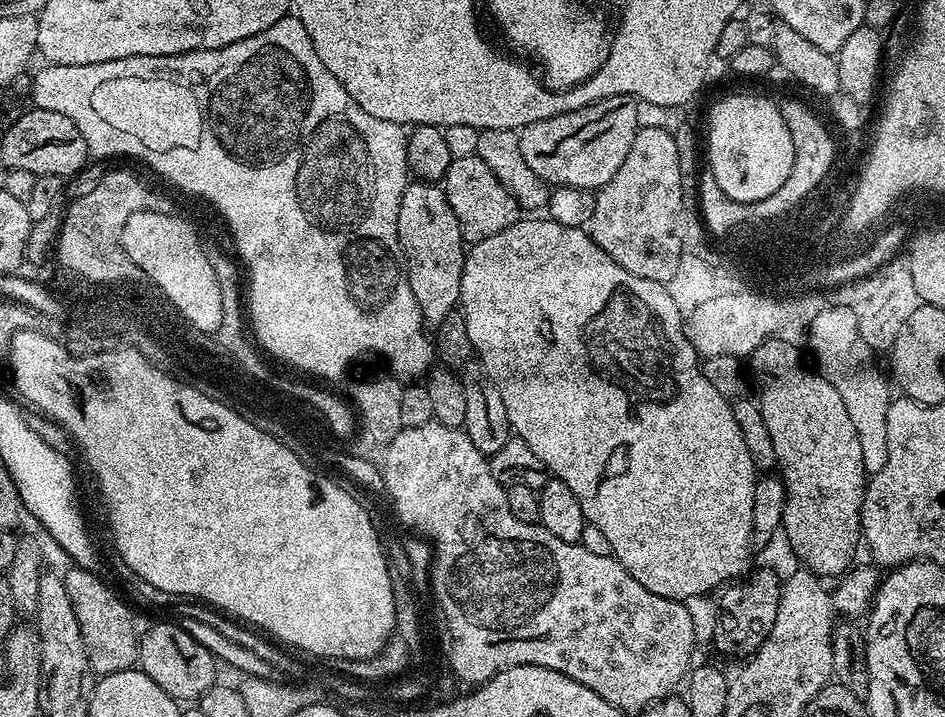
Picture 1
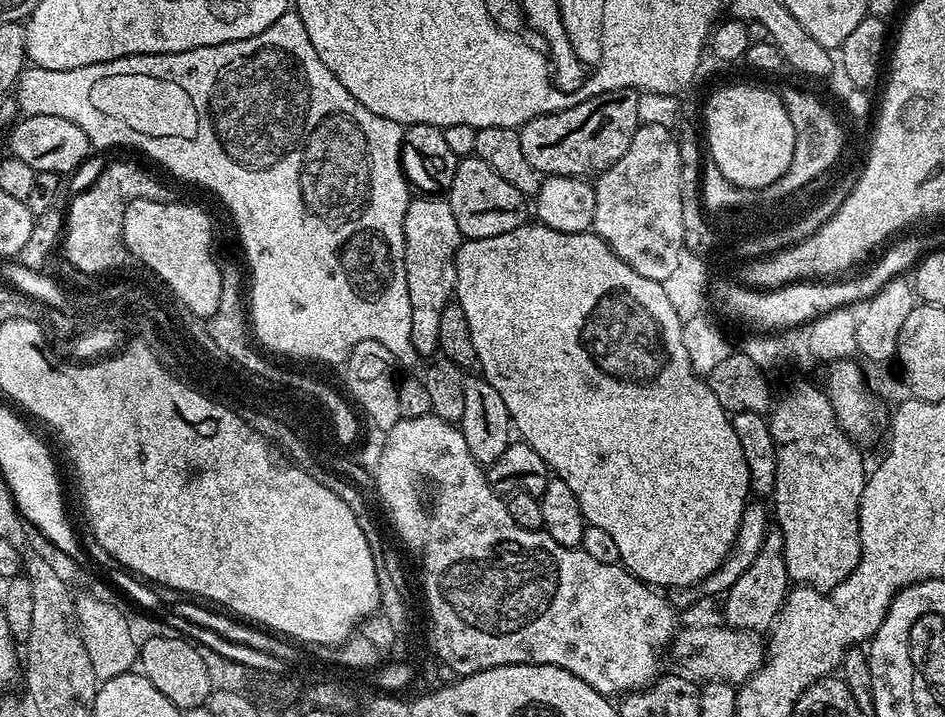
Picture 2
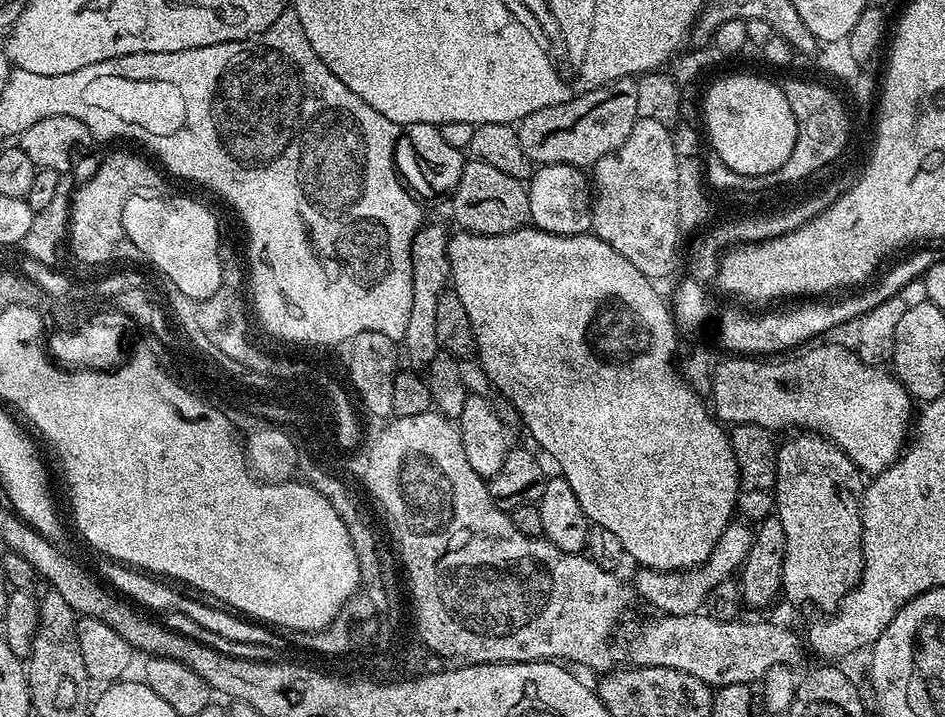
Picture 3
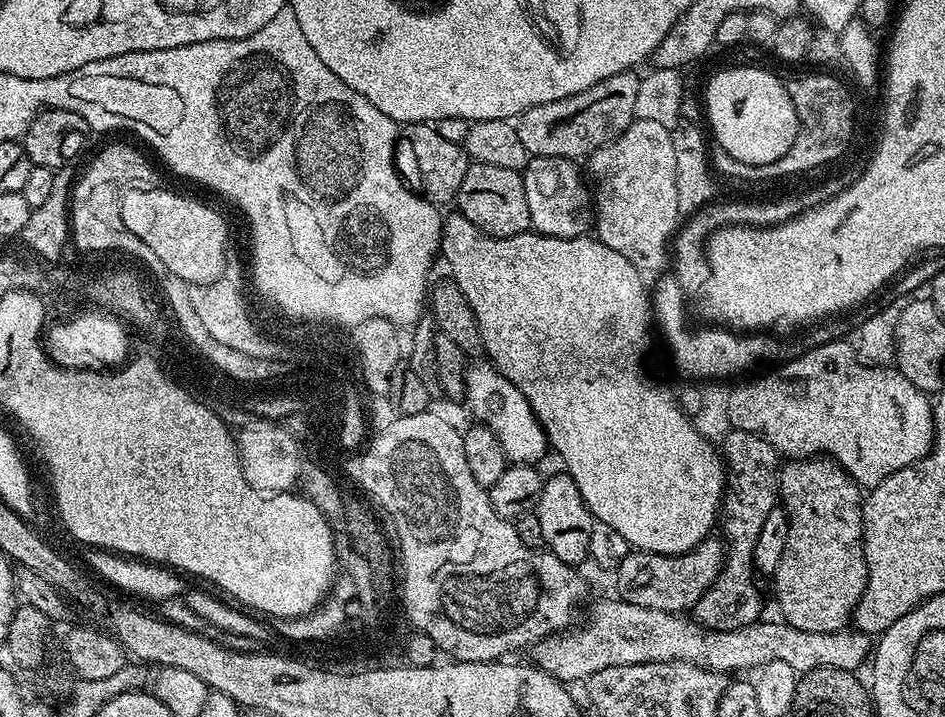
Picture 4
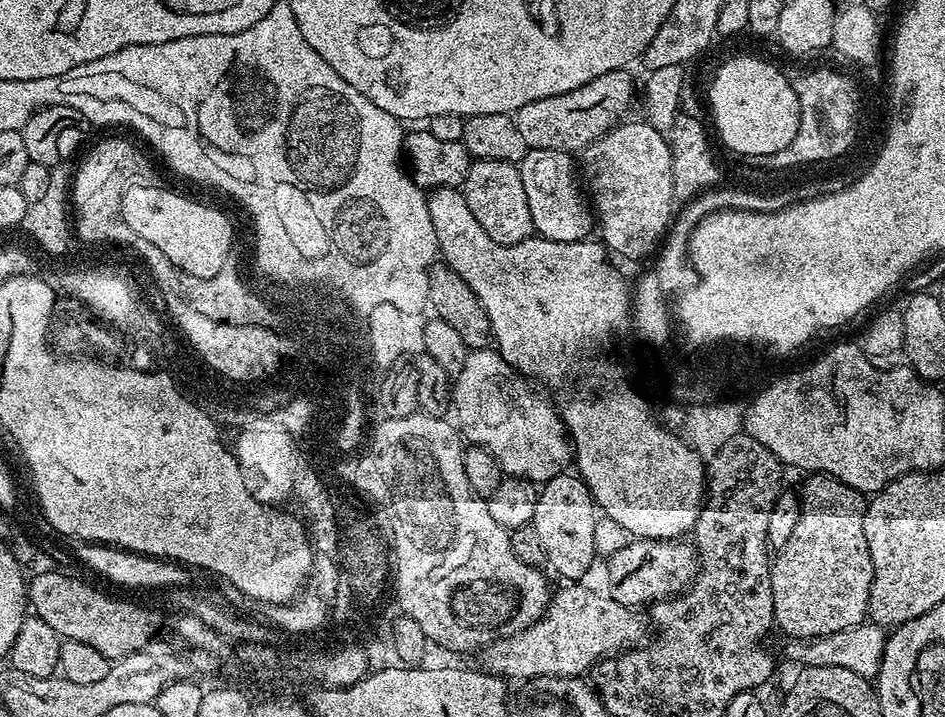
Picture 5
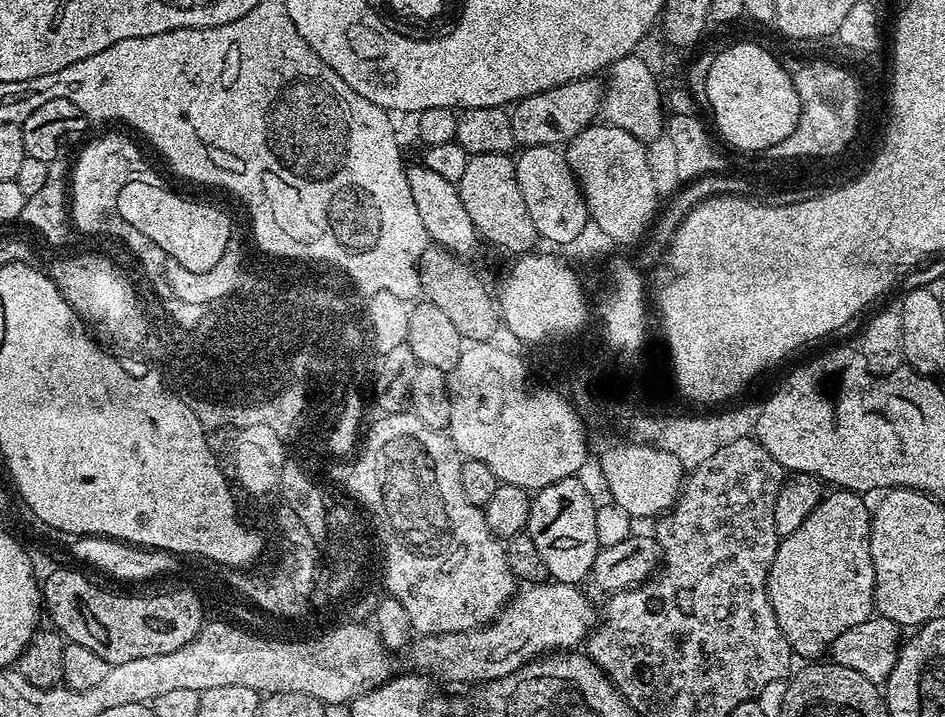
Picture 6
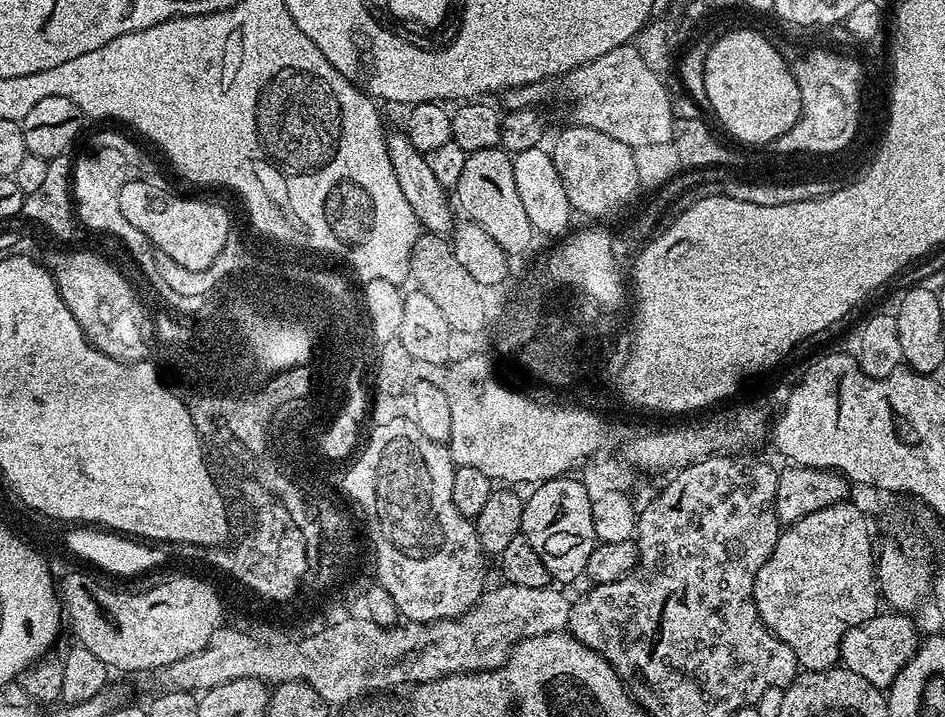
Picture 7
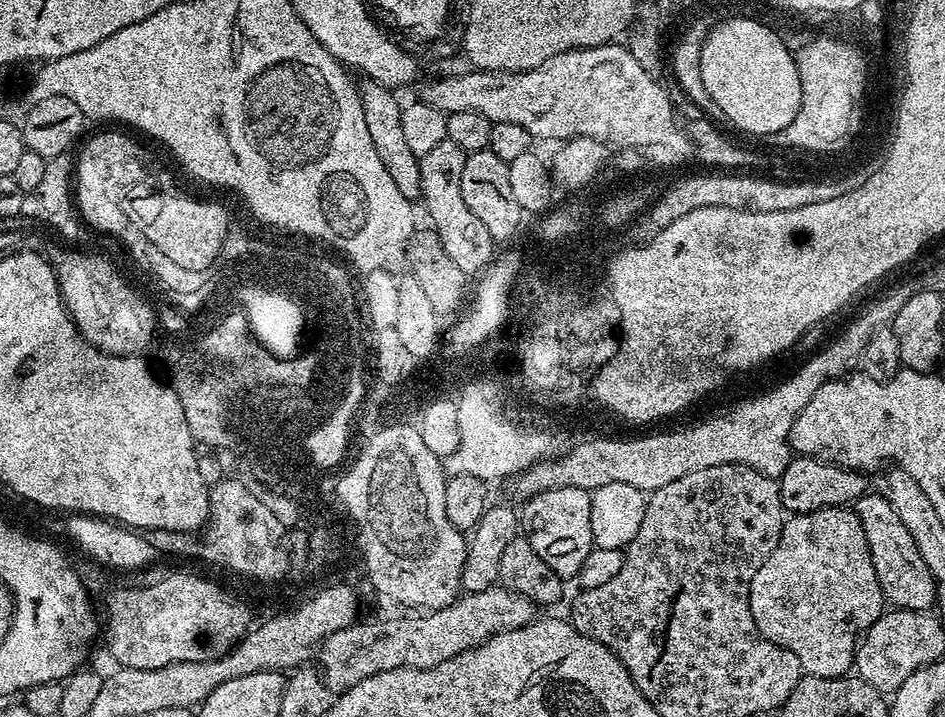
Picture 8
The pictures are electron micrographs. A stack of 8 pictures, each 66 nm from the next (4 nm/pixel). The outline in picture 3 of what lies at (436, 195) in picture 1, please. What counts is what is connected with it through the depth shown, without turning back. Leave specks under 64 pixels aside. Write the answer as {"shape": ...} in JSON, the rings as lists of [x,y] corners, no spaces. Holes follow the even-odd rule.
{"shape":[[[425,223],[416,231],[412,243],[412,285],[414,302],[410,302],[410,322],[406,322],[406,334],[402,341],[402,352],[408,355],[409,365],[427,366],[442,351],[437,335],[438,300],[450,284],[448,271],[449,229],[440,224]]]}

